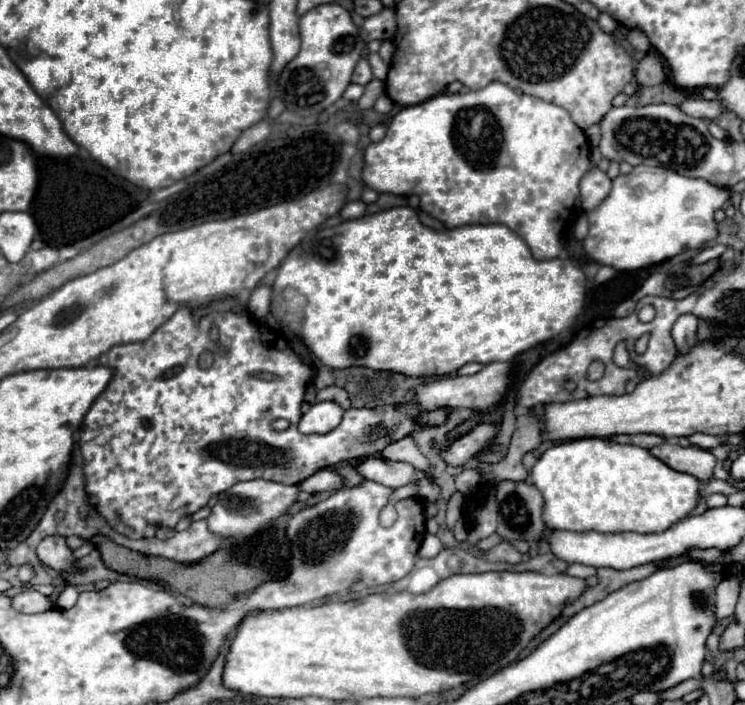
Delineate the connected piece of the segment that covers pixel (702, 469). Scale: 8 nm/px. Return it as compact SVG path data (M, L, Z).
M663 441L661 445L651 447L649 453L655 455L659 461L663 461L665 465L669 465L675 471L695 475L699 481L707 481L713 475L715 457L701 447L695 447L695 445L681 447L681 445Z

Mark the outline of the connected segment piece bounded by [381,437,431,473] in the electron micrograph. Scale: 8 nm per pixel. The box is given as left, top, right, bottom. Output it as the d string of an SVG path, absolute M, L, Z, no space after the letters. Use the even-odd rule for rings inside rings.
M411 437L399 439L397 443L389 443L389 447L385 447L385 451L381 451L381 457L391 459L391 461L405 461L425 473L429 473L429 469L431 469L429 459L417 449L417 445L413 443Z

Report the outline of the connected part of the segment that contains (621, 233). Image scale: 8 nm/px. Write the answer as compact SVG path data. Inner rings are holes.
M635 167L629 175L615 177L609 195L589 213L589 235L583 239L583 249L595 263L609 265L617 271L635 271L663 263L687 249L701 249L707 241L715 239L717 223L713 213L723 207L727 199L727 191L717 189L705 179L677 175L665 167Z

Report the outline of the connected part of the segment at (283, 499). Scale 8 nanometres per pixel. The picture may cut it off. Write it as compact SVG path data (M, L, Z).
M263 479L235 483L233 487L229 487L227 491L223 491L217 497L217 503L211 509L211 515L207 517L209 529L213 533L225 535L225 537L253 535L261 527L265 527L271 519L277 519L283 513L287 513L289 505L295 501L297 493L299 493L299 487L295 487L295 485L289 487L289 485L281 485L281 483L273 483L273 481L263 481Z

